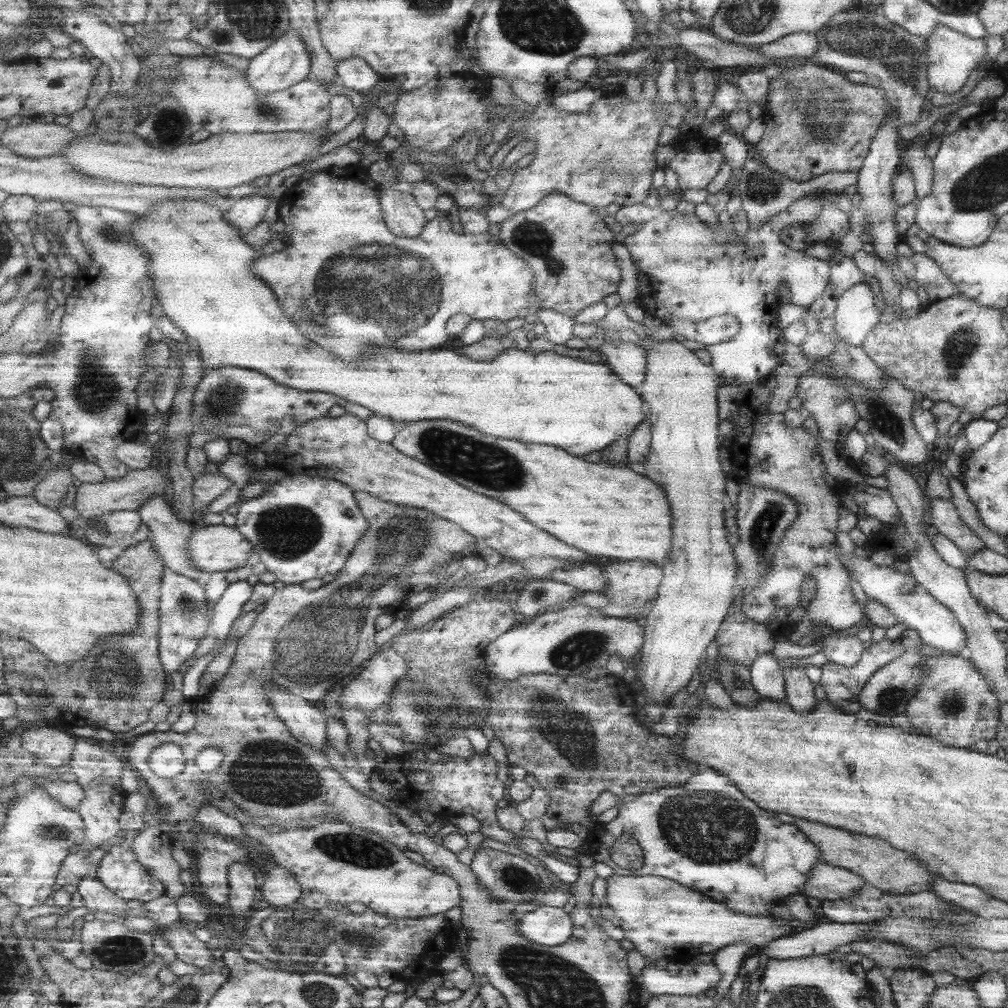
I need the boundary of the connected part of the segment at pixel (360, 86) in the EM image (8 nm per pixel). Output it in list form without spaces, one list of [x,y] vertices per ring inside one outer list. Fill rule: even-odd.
[[[348,58],[337,61],[338,81],[357,92],[369,92],[384,77],[379,75],[362,58]]]

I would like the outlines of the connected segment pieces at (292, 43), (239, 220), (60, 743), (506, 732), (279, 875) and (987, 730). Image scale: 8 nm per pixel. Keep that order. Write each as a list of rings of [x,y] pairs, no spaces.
[[[291,27],[286,29],[275,42],[272,42],[259,56],[250,59],[245,72],[247,82],[260,94],[277,92],[309,79],[312,72],[312,54],[301,35]]]
[[[247,195],[231,198],[232,207],[225,219],[241,233],[248,233],[265,219],[271,197],[269,195]]]
[[[37,725],[25,730],[20,738],[21,747],[39,762],[50,764],[54,768],[71,767],[75,742],[78,741],[71,734]]]
[[[526,674],[510,681],[504,681],[496,677],[493,678],[491,684],[484,684],[487,696],[489,696],[488,708],[486,711],[487,722],[491,724],[495,732],[495,738],[501,739],[502,743],[506,746],[511,766],[520,766],[528,773],[534,774],[540,782],[540,786],[550,790],[552,799],[545,815],[556,819],[559,825],[565,826],[566,823],[576,822],[590,829],[594,826],[594,823],[591,821],[593,816],[591,813],[591,806],[593,806],[593,802],[595,802],[603,792],[611,792],[619,796],[623,802],[641,793],[655,792],[661,788],[671,788],[672,786],[681,786],[681,784],[687,783],[691,777],[695,777],[699,774],[699,764],[689,762],[689,760],[683,760],[683,758],[679,756],[679,752],[683,750],[685,736],[687,736],[687,732],[685,732],[685,728],[687,728],[687,718],[683,720],[683,732],[679,732],[675,738],[669,738],[667,735],[659,736],[659,734],[653,734],[653,732],[647,730],[647,727],[643,728],[641,723],[635,720],[635,710],[633,710],[631,706],[625,706],[625,704],[623,704],[623,700],[619,698],[619,692],[615,690],[615,686],[613,686],[611,682],[613,682],[613,679],[607,677],[593,680],[592,678],[587,678],[585,675],[559,676],[554,674]]]
[[[272,866],[265,872],[265,886],[261,888],[260,896],[266,902],[277,907],[290,907],[293,902],[301,899],[303,895],[302,884],[297,880],[296,874],[281,866]]]
[[[957,655],[926,656],[916,689],[905,705],[904,715],[921,734],[929,734],[941,744],[965,749],[978,740],[994,738],[999,724],[998,701],[984,676],[967,659]]]

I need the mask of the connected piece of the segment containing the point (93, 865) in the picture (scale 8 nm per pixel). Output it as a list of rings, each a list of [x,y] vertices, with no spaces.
[[[80,847],[76,853],[70,854],[64,860],[64,866],[59,871],[56,884],[67,886],[67,884],[78,885],[84,878],[98,878],[100,862],[108,853],[106,847],[88,848]]]

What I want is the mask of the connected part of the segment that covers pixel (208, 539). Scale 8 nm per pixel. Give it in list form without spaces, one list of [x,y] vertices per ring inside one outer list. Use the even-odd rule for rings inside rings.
[[[222,524],[196,525],[187,551],[192,565],[205,575],[244,566],[249,556],[257,553],[237,526]]]

